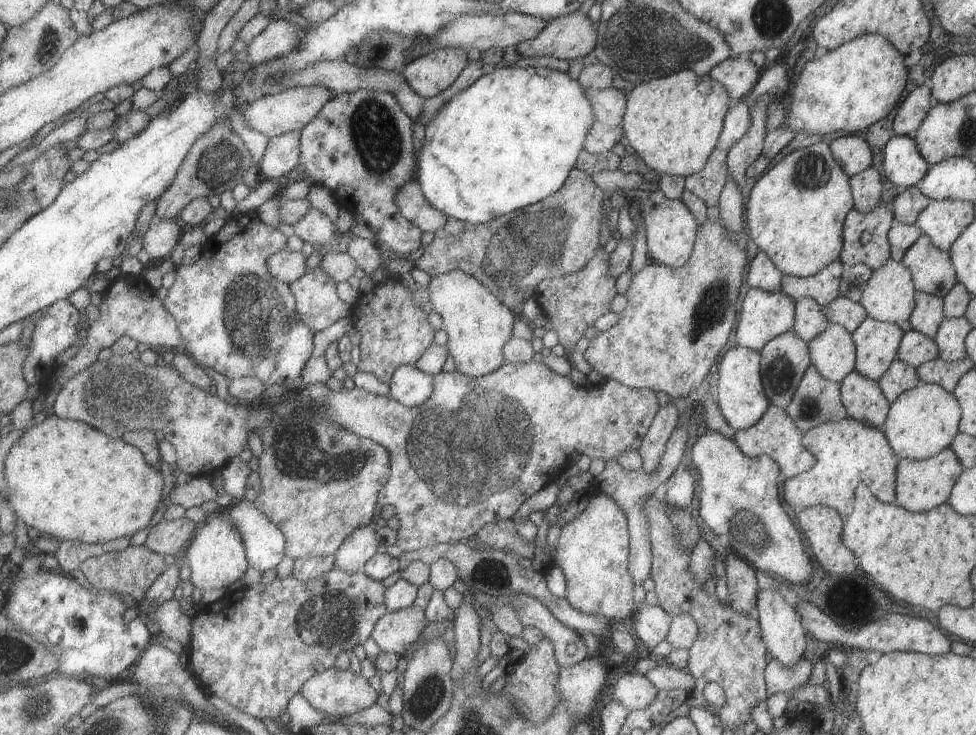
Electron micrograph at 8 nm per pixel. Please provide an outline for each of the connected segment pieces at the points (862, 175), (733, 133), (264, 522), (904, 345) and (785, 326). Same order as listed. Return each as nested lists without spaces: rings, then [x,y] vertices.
[[[869,166],[848,180],[854,209],[867,214],[881,203],[881,178],[876,169]]]
[[[729,98],[728,105],[729,108],[718,136],[718,142],[721,142],[726,149],[735,144],[746,133],[750,125],[750,108],[745,105],[745,98],[741,100]]]
[[[253,501],[235,502],[226,511],[245,541],[251,567],[267,572],[285,558],[286,536]]]
[[[910,329],[900,338],[896,358],[917,368],[920,364],[937,359],[938,350],[934,339],[927,338],[920,332]]]
[[[749,288],[745,292],[739,314],[738,327],[735,328],[735,342],[739,347],[751,350],[761,350],[761,347],[774,336],[791,331],[795,320],[794,302],[781,291],[776,293],[765,292],[758,288]]]

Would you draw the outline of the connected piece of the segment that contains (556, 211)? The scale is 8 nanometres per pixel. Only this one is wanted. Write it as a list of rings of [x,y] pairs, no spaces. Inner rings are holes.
[[[573,167],[570,170],[570,174],[567,175],[566,182],[562,184],[562,187],[559,188],[558,191],[546,196],[545,199],[538,200],[537,203],[508,212],[503,216],[491,220],[491,222],[473,224],[467,221],[463,222],[455,217],[449,217],[447,226],[435,233],[434,240],[426,246],[424,253],[415,260],[415,266],[426,271],[431,277],[441,273],[448,273],[455,269],[467,272],[467,274],[473,275],[475,278],[483,281],[483,284],[486,284],[499,297],[499,300],[508,304],[508,307],[511,308],[515,317],[521,317],[521,308],[525,300],[519,296],[520,293],[531,293],[531,296],[529,297],[535,300],[534,290],[539,286],[539,283],[543,282],[543,279],[559,278],[563,275],[570,275],[575,271],[580,271],[587,264],[587,261],[595,254],[597,244],[599,244],[599,228],[601,228],[601,219],[604,215],[601,209],[601,202],[603,202],[603,191],[593,183],[593,180],[587,173]]]

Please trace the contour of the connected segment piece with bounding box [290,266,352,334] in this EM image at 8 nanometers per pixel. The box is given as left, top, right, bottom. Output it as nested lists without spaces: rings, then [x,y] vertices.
[[[321,266],[307,271],[303,278],[290,285],[300,316],[315,334],[352,316],[351,304],[341,300],[337,294],[337,281]]]

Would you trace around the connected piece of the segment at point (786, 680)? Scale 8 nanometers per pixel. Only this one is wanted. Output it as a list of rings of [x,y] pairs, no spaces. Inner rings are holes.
[[[802,656],[795,664],[783,666],[777,659],[771,659],[764,668],[764,681],[768,695],[776,692],[790,692],[791,689],[801,686],[811,674],[812,662]]]

